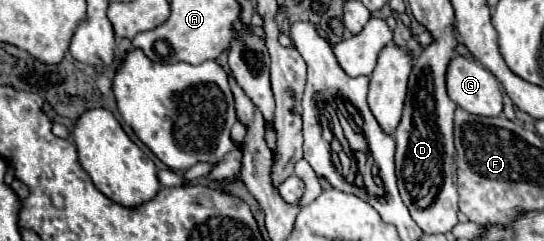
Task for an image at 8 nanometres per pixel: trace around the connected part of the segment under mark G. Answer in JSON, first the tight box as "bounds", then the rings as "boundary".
{"bounds":[447,55,503,117],"boundary":[[[455,55],[449,61],[447,75],[449,97],[473,115],[497,117],[503,111],[503,93],[491,71],[479,61]]]}

